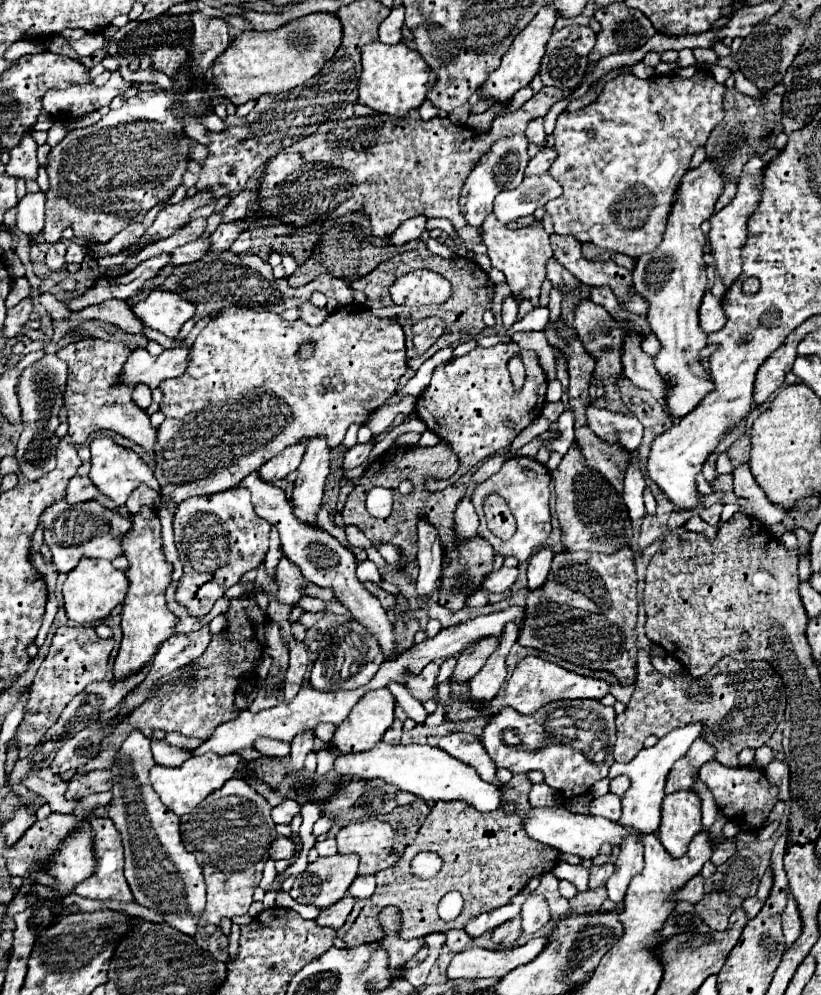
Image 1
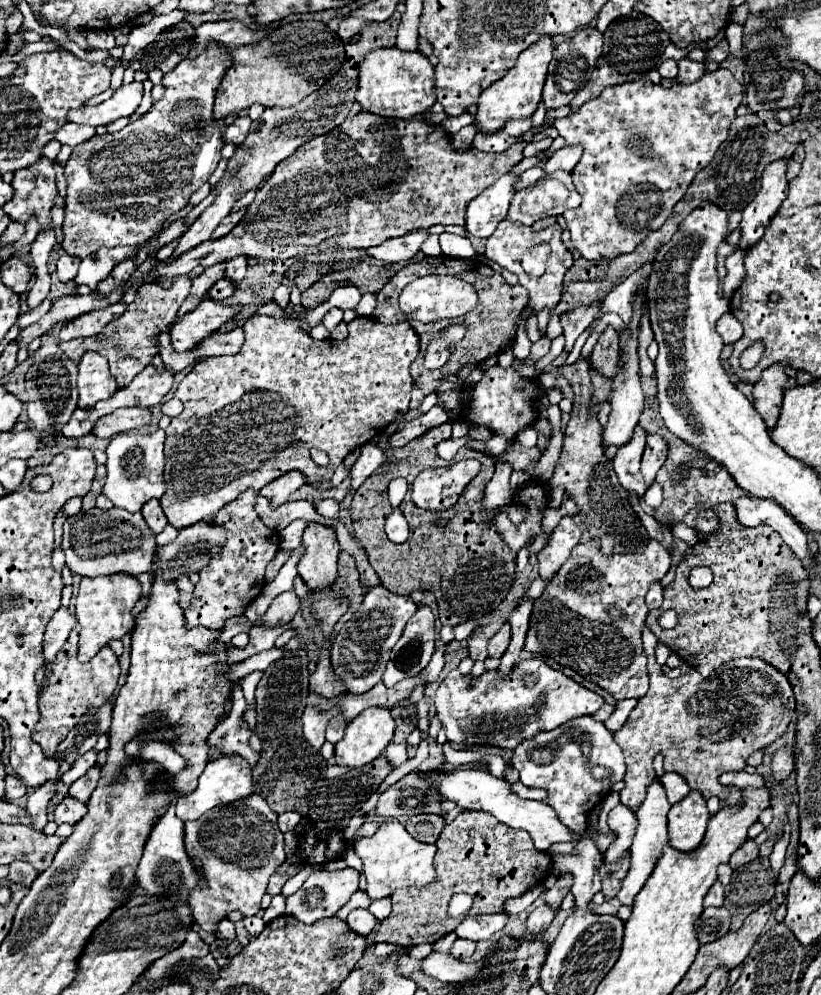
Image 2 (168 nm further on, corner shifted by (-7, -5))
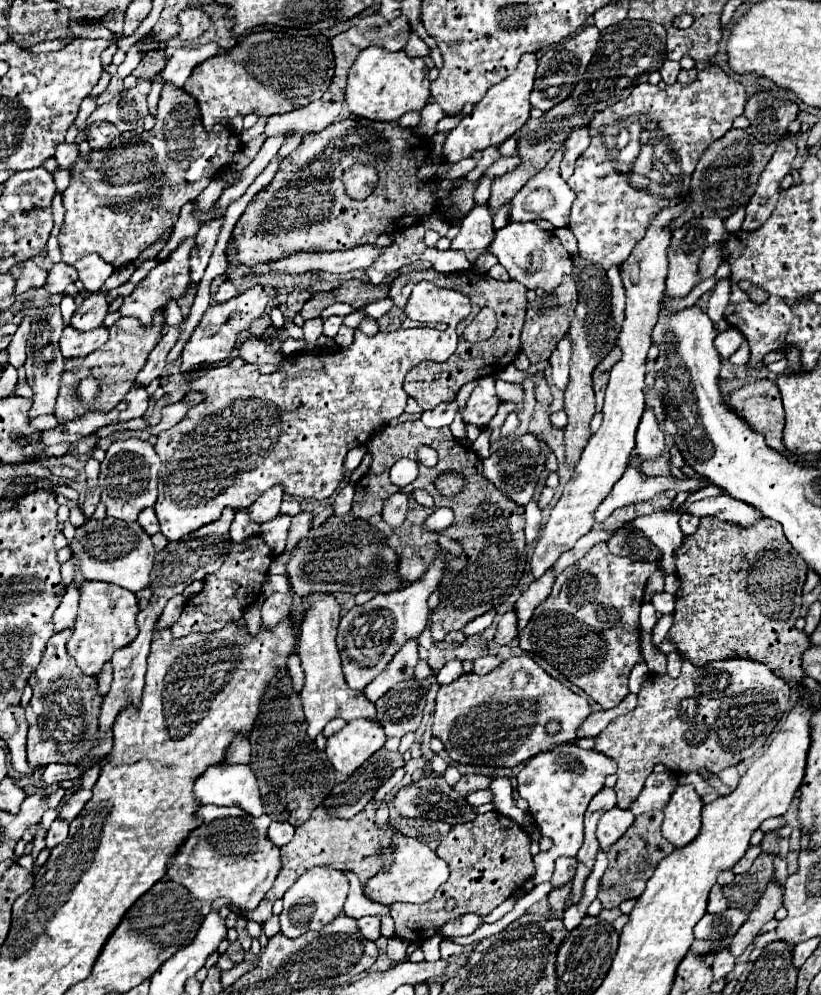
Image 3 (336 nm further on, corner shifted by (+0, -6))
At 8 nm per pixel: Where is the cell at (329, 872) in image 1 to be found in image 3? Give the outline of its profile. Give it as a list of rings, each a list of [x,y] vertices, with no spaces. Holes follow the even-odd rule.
[[[316,866],[304,872],[282,898],[284,910],[280,914],[280,932],[288,938],[298,938],[308,930],[320,930],[340,914],[346,896],[348,896],[348,878],[344,872],[326,866]]]

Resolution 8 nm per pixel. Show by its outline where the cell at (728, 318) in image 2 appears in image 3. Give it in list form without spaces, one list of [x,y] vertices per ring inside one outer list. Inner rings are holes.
[[[730,328],[730,330],[726,330],[726,332],[720,332],[720,334],[716,336],[714,344],[716,344],[716,350],[720,352],[722,358],[730,358],[730,356],[740,348],[740,344],[742,344],[742,334],[740,334],[738,330]]]

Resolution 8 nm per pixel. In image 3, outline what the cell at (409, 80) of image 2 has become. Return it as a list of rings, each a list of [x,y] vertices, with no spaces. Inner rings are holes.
[[[370,46],[360,52],[348,74],[346,104],[354,116],[378,122],[398,122],[402,114],[422,110],[430,98],[428,68],[422,58],[410,58],[402,52],[388,52]]]

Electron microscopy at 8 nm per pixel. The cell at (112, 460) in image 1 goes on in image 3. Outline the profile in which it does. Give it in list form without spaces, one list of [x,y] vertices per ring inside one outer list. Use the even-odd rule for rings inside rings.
[[[138,438],[118,440],[106,450],[106,458],[102,460],[100,472],[100,488],[102,488],[102,504],[106,506],[106,514],[112,518],[120,518],[124,522],[136,522],[138,514],[144,508],[154,506],[158,498],[158,470],[160,458],[154,448]]]

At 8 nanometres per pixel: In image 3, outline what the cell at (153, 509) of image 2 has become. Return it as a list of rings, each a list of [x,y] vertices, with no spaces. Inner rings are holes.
[[[148,508],[144,510],[140,516],[138,516],[138,524],[144,528],[144,532],[148,532],[150,536],[158,532],[158,518],[154,514],[154,508]]]

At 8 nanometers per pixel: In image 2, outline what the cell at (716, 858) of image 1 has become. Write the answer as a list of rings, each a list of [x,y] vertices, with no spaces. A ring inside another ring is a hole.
[[[745,841],[745,843],[731,855],[729,865],[731,865],[731,869],[737,869],[737,867],[741,867],[741,865],[745,865],[745,863],[757,859],[757,857],[759,857],[759,847],[757,847],[753,841]]]

